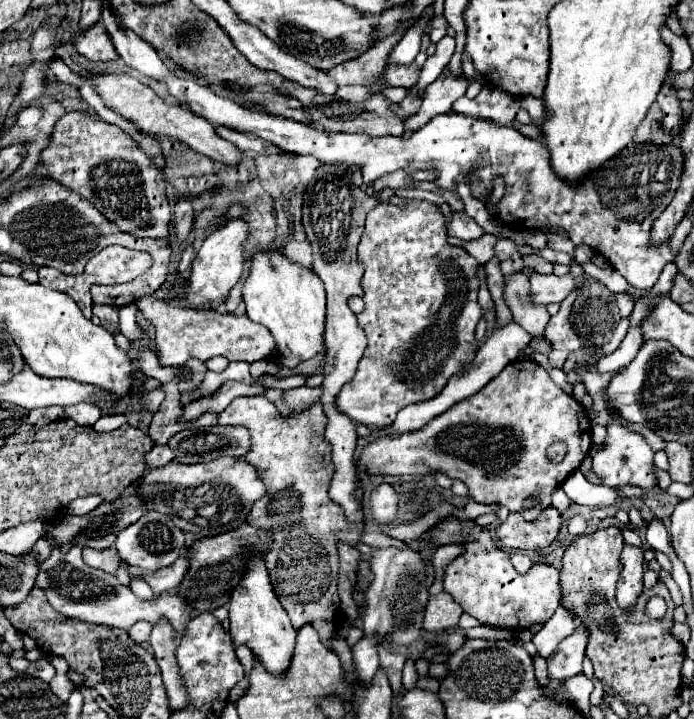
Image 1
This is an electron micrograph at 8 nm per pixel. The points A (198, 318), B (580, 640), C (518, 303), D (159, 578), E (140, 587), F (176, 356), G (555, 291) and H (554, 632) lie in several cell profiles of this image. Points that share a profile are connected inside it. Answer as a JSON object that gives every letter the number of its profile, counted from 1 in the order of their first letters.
{"A":1,"B":2,"C":3,"D":4,"E":5,"F":1,"G":6,"H":7}

